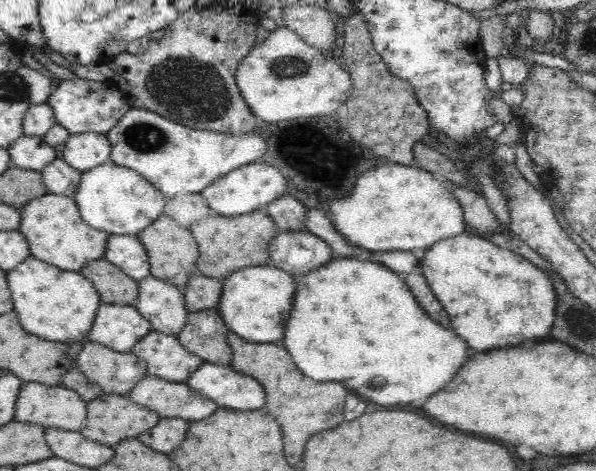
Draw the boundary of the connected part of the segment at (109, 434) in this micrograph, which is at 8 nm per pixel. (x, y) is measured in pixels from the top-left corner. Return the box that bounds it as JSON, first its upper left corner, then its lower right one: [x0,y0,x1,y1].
[78,393,161,448]

